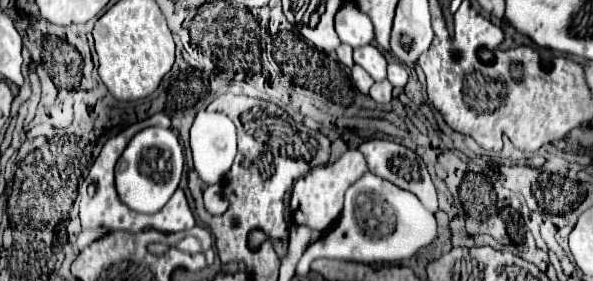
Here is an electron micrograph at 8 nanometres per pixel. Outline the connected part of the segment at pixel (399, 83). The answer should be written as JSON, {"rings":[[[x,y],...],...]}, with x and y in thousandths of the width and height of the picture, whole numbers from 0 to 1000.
{"rings":[[[671,217],[654,224],[654,288],[658,288],[664,310],[681,310],[681,302],[685,302],[688,260],[685,260],[685,246],[678,238],[678,224],[671,224]]]}

